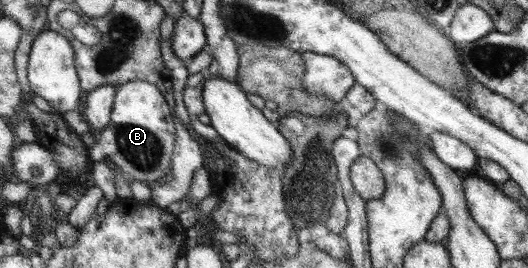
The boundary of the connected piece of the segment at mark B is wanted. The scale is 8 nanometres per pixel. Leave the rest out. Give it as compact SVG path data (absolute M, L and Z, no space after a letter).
M134 80L117 86L113 101L112 122L100 133L90 148L90 159L104 162L110 158L122 171L130 174L136 181L158 184L171 169L175 149L174 123L170 115L170 105L165 94L157 84Z

